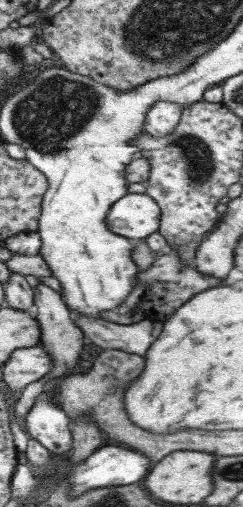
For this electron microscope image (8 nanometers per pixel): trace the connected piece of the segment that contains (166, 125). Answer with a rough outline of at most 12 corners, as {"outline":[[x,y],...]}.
{"outline":[[159,100],[147,110],[143,128],[164,138],[179,124],[181,104]]}

